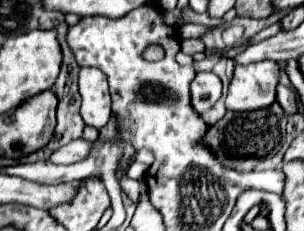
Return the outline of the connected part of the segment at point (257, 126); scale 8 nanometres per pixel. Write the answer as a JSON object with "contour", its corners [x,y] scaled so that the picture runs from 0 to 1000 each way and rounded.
{"contour":[[[918,446],[819,489],[747,481],[734,515],[720,515],[707,541],[681,558],[681,584],[661,610],[674,619],[674,636],[694,645],[720,706],[734,706],[734,723],[766,740],[832,740],[865,688],[891,680],[905,654],[931,636],[938,541],[944,506]]]}

